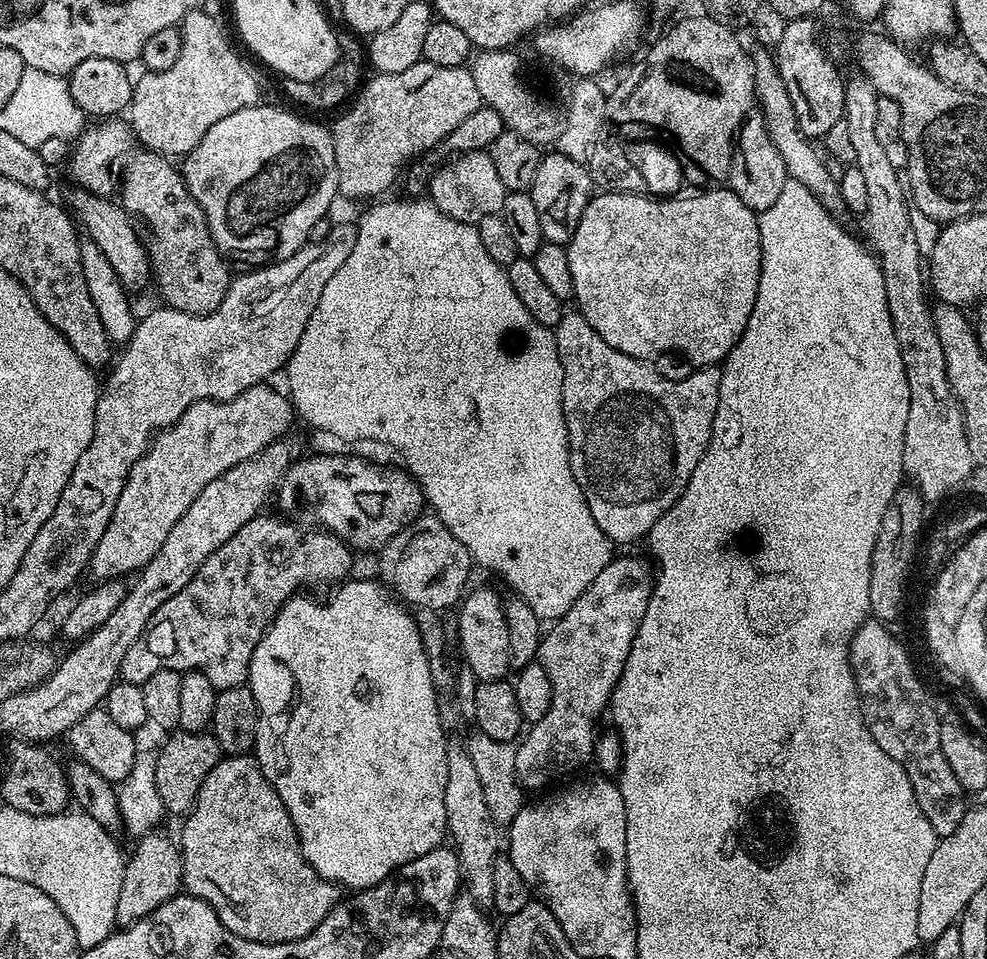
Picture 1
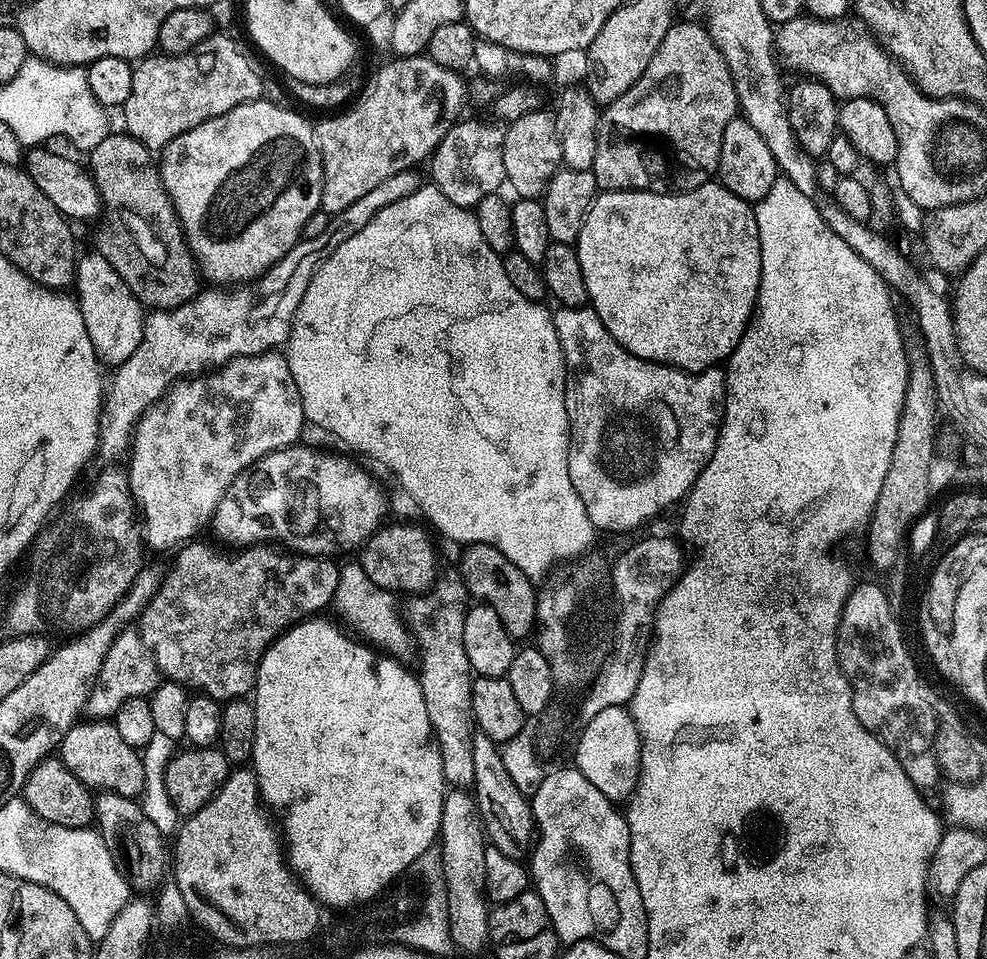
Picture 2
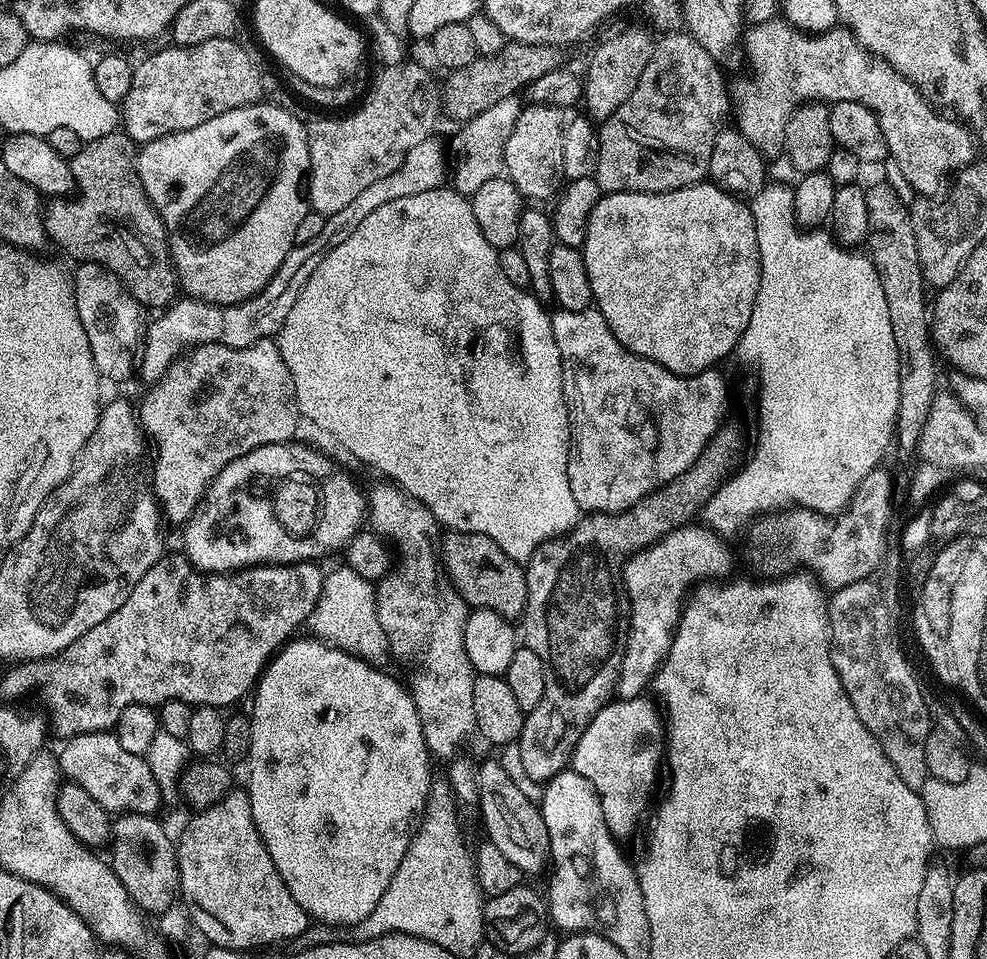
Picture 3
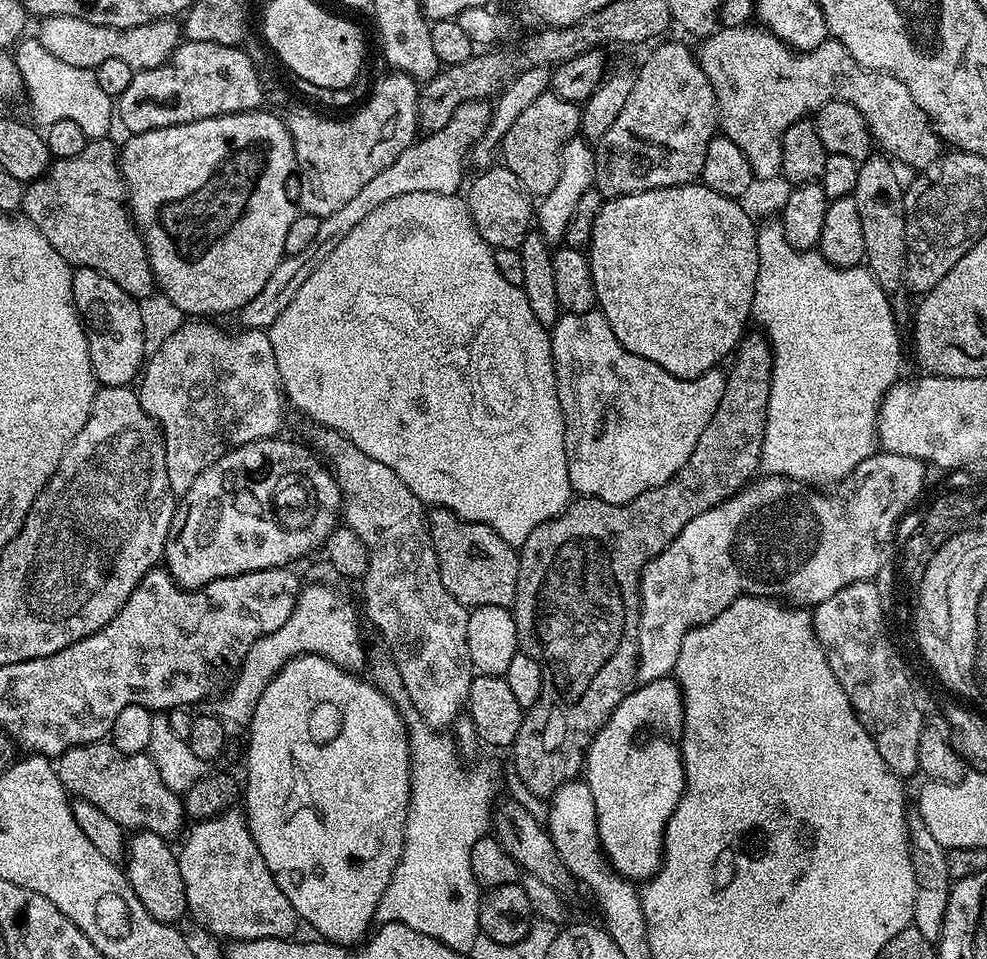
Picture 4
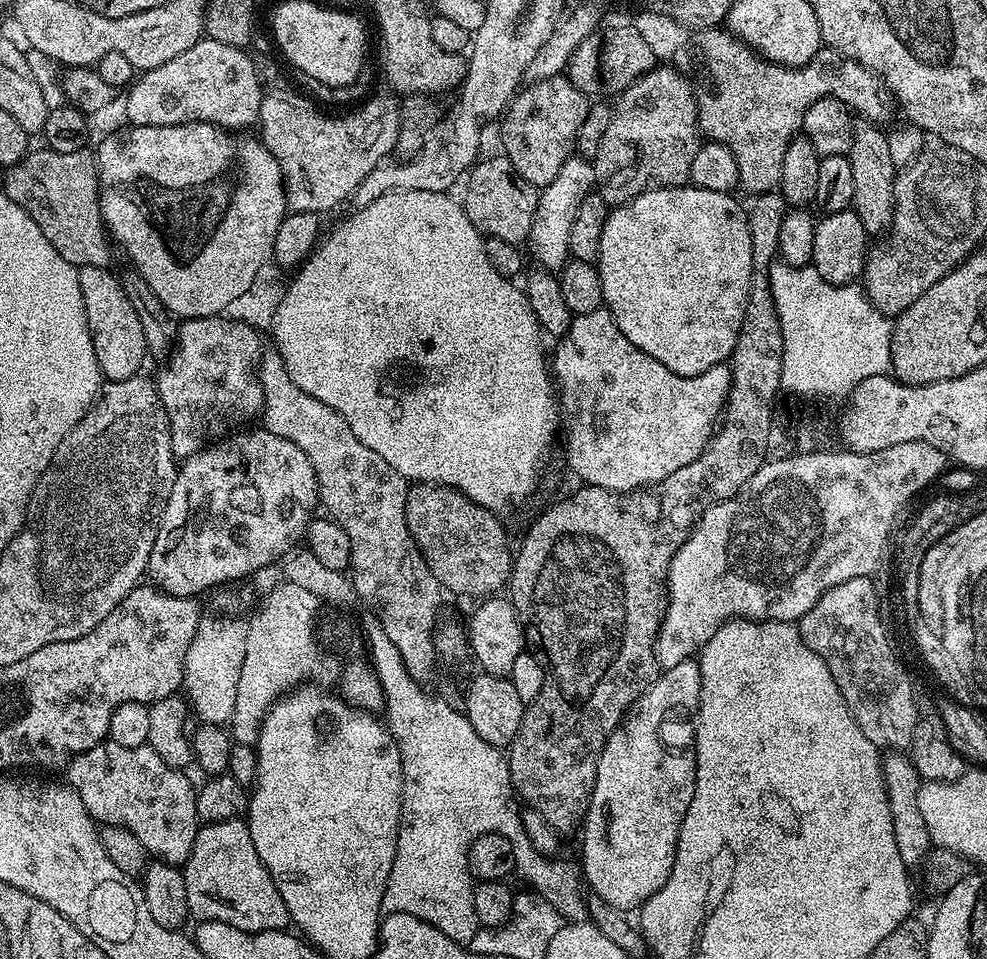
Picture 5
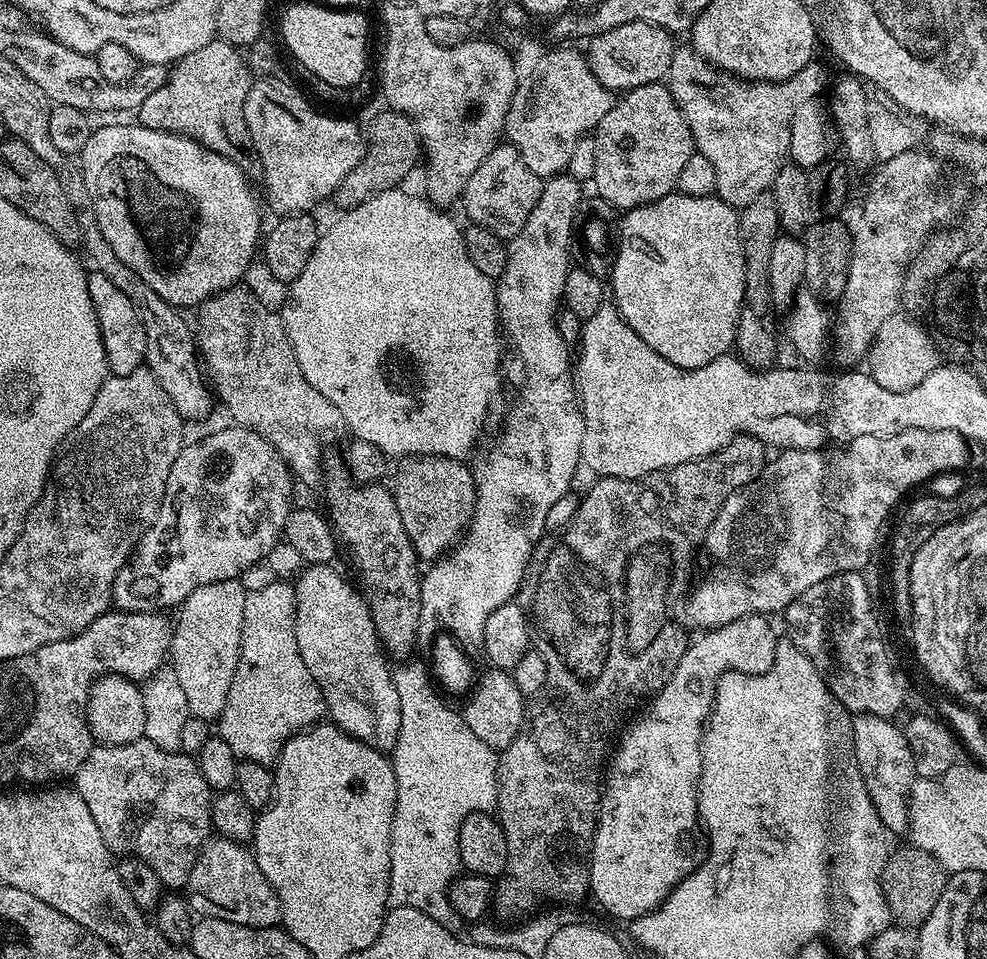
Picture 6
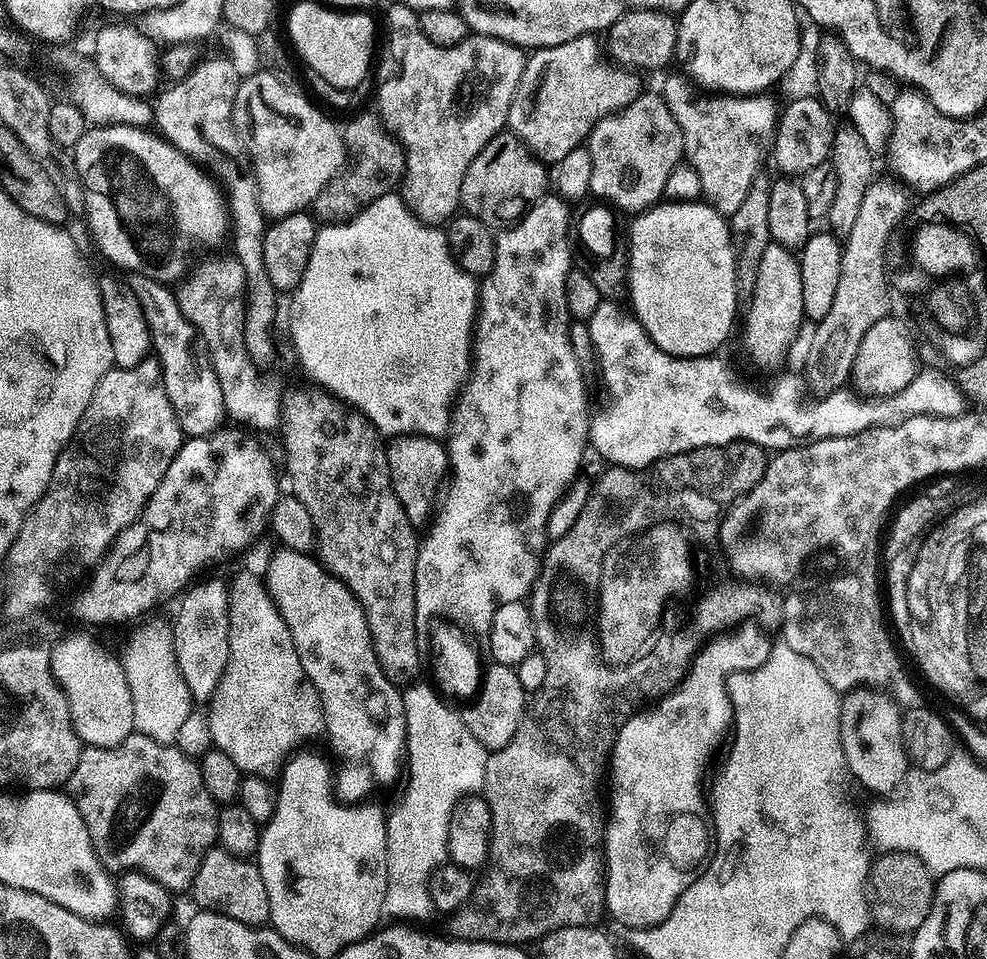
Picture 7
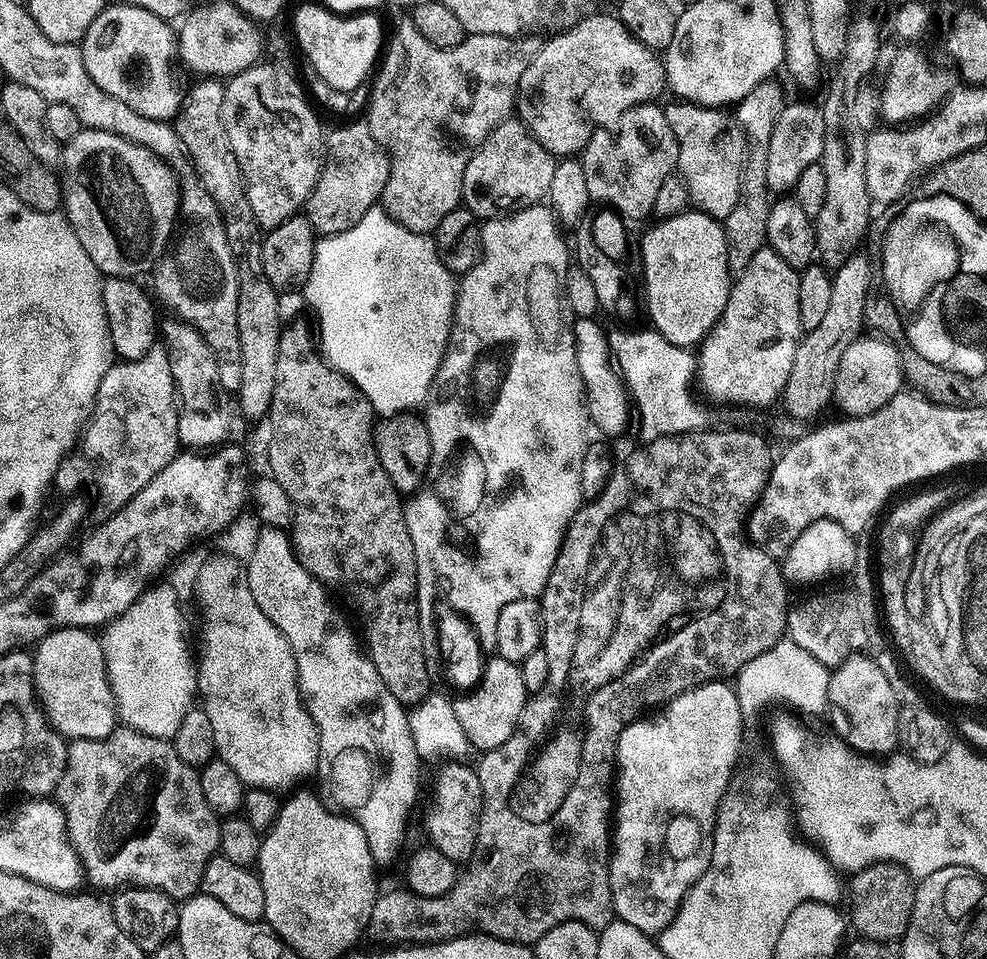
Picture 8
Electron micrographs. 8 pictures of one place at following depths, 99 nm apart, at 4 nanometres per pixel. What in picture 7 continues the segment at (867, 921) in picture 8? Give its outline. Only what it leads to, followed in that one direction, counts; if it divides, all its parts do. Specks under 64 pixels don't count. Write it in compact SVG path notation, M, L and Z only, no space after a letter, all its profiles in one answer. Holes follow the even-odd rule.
M885 852L877 855L869 867L867 889L869 915L881 931L898 936L909 935L925 920L935 892L934 880L919 858L909 852Z

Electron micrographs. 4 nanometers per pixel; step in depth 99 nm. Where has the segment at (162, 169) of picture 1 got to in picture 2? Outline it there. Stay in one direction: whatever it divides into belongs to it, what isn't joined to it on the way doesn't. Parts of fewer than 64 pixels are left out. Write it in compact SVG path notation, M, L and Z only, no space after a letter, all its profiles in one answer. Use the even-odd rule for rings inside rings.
M109 134L90 152L90 171L100 191L104 220L99 252L118 270L122 282L130 286L145 309L163 310L195 299L202 288L202 273L152 156L133 136Z

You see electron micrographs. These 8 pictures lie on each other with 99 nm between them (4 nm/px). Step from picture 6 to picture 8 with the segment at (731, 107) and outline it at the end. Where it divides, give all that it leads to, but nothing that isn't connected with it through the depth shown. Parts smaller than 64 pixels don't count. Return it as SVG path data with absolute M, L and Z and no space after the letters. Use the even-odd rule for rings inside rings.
M665 103L663 110L678 142L676 167L678 175L686 182L691 207L722 222L738 202L746 159L744 131L729 113L727 116L727 111L705 108L703 104L672 103L676 104Z

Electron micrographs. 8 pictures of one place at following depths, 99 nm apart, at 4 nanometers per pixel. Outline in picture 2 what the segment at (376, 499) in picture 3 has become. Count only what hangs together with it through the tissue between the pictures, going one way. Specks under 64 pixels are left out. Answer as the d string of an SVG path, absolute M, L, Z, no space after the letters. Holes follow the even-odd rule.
M437 583L427 594L415 597L412 609L407 609L406 619L416 635L418 656L424 659L424 669L419 669L422 698L426 698L426 714L430 714L432 735L442 754L442 774L445 785L452 790L473 787L474 763L472 733L472 681L474 673L462 646L462 626L470 607L470 597L463 583Z

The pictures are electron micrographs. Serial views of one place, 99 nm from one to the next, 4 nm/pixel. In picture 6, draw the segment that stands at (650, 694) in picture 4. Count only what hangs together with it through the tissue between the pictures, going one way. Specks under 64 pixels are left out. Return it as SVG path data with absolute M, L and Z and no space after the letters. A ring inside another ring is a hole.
M767 615L762 616L743 616L734 622L730 622L721 628L704 630L699 633L700 636L696 641L694 639L687 645L681 660L678 662L672 676L666 682L660 692L651 697L652 705L648 708L648 713L625 734L620 740L620 745L615 745L614 751L610 756L610 763L606 768L606 787L603 789L600 797L600 811L596 821L596 833L592 839L592 850L590 853L590 863L588 866L588 883L590 885L591 895L596 895L596 900L613 916L616 920L624 920L623 922L631 922L637 920L640 916L645 916L659 908L661 902L668 897L678 886L678 882L682 882L692 871L699 866L702 859L701 849L696 849L696 828L698 832L698 802L696 801L696 789L700 787L700 742L704 739L704 729L708 722L708 715L712 712L712 701L716 698L716 683L720 681L720 675L723 672L747 672L756 674L761 671L763 662L771 662L776 656L776 646L778 637L772 629L772 624Z

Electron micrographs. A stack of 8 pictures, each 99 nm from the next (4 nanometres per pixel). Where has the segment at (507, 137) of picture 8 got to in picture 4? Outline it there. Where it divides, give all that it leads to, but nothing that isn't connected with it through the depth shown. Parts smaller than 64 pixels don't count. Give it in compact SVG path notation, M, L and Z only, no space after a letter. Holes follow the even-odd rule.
M503 166L486 169L470 184L467 185L466 203L478 234L482 234L493 249L519 248L534 224L534 197L524 189L522 182L518 182L516 175Z

